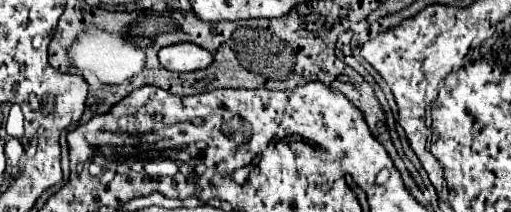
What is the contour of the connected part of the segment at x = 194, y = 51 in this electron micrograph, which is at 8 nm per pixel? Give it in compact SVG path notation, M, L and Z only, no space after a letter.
M176 43L158 51L162 67L168 71L198 71L212 65L212 53L192 43Z

